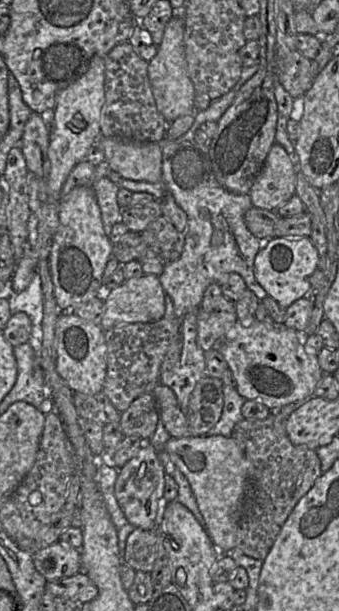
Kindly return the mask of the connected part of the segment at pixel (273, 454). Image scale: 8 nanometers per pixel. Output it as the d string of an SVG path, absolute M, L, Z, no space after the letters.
M271 410L270 415L263 420L243 418L235 425L231 435L250 461L250 487L239 521L240 541L236 547L245 555L261 561L267 557L282 526L298 501L312 488L322 474L321 461L316 450L305 445L294 445L286 432L287 417L277 411Z

